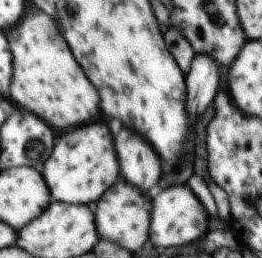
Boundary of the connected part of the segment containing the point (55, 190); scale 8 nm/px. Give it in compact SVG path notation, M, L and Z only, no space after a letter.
M88 124L64 134L40 169L54 202L93 205L118 182L118 162L106 124Z

